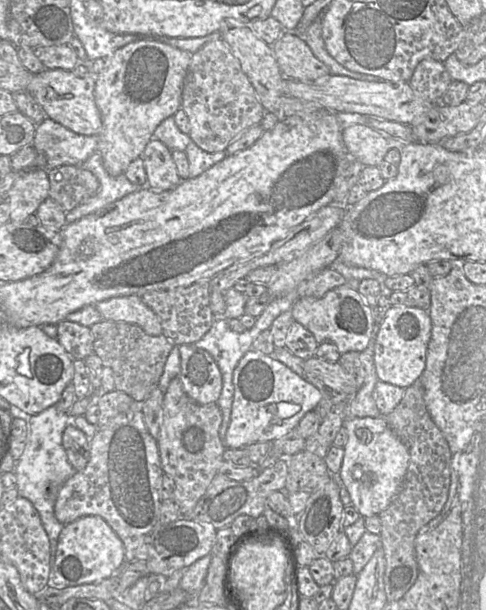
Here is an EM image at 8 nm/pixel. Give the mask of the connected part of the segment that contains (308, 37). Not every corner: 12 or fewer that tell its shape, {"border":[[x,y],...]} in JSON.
{"border":[[317,18],[300,34],[314,56],[330,74],[360,81],[384,81],[378,76],[354,72],[339,64],[328,53]]}

